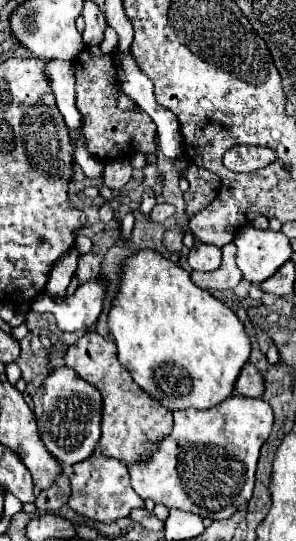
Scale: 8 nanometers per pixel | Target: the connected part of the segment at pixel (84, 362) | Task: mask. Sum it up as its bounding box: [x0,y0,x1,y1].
[65,331,173,467]

